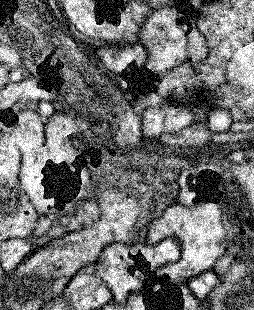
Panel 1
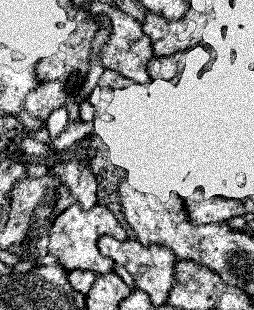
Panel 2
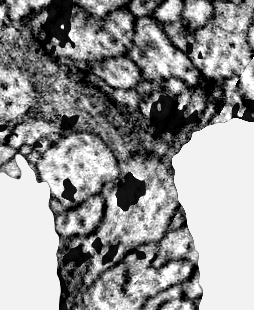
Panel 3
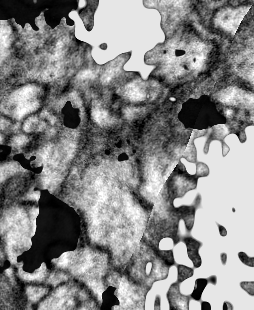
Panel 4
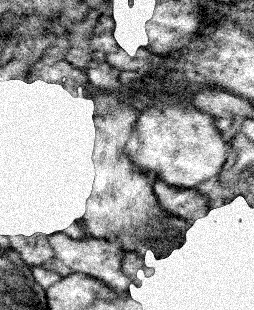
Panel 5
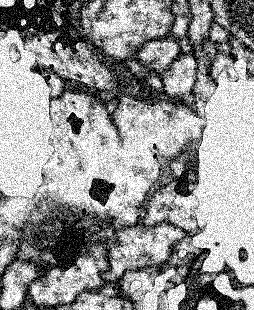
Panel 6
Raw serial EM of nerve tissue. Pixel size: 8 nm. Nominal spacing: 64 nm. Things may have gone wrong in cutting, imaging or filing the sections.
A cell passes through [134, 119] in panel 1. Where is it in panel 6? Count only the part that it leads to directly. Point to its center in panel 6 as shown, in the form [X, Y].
[178, 80]

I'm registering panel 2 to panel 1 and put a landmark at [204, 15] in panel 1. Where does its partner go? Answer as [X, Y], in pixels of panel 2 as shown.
[89, 19]

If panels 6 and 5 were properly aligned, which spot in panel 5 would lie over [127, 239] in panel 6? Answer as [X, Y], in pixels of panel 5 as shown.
[95, 249]

